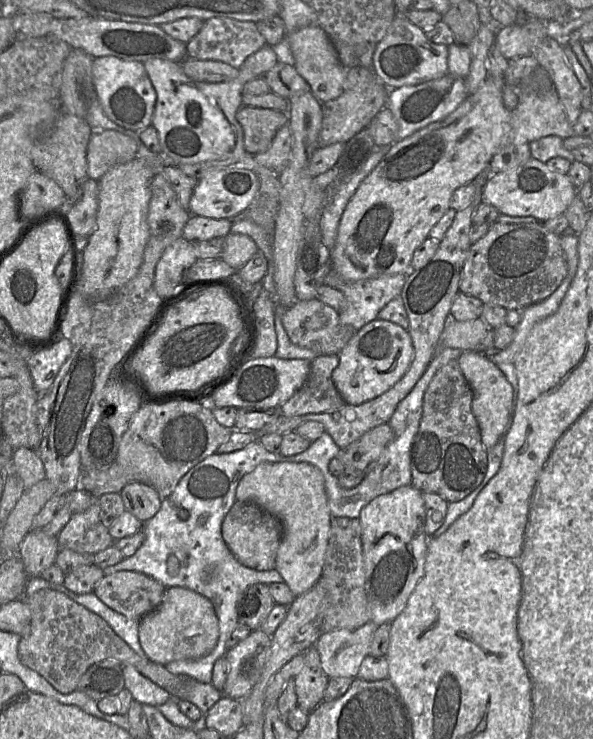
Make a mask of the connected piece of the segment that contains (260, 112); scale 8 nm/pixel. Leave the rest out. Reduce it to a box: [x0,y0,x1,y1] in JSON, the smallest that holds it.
[236,105,289,155]

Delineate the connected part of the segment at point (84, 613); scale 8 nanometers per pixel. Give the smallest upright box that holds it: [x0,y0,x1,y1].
[19,589,193,697]

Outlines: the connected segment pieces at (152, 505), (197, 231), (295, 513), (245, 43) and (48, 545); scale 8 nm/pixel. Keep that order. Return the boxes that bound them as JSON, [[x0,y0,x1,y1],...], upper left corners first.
[[119,482,162,523],[183,214,233,242],[236,462,332,597],[186,17,267,69],[18,529,59,577]]

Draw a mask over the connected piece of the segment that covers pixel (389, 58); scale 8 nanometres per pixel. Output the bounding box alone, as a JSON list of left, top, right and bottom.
[372,15,448,89]

